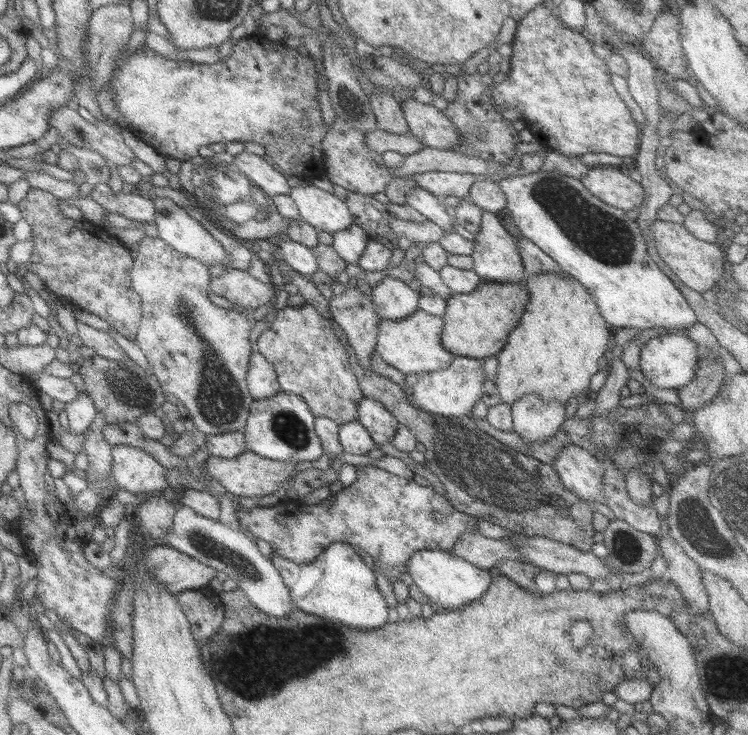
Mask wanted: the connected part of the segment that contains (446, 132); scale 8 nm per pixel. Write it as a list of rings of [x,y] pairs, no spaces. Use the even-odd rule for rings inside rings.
[[[416,99],[401,102],[409,131],[425,146],[453,150],[461,142],[461,136],[454,123],[437,107]]]

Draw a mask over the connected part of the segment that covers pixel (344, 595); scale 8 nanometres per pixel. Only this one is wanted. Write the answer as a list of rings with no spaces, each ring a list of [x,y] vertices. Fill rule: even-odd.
[[[343,542],[327,543],[312,562],[299,565],[272,553],[274,566],[280,571],[293,603],[318,618],[344,624],[354,630],[374,630],[388,623],[388,604],[376,587],[374,571],[362,561],[353,546]]]

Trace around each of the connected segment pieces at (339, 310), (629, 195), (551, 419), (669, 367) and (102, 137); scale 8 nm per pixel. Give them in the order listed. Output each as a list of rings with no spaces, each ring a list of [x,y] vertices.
[[[358,287],[334,295],[329,301],[329,313],[332,322],[342,329],[358,364],[371,370],[380,320],[371,296],[362,294]]]
[[[593,166],[580,178],[580,182],[598,200],[602,200],[607,206],[624,210],[624,212],[639,208],[645,198],[643,187],[632,180],[626,170],[619,170],[612,166]]]
[[[537,394],[519,398],[510,406],[513,431],[524,443],[544,443],[567,419],[565,406],[553,400],[544,402]]]
[[[668,333],[660,334],[643,344],[635,355],[634,365],[655,387],[678,390],[692,380],[698,360],[699,348],[697,343],[682,333]]]
[[[67,105],[51,108],[47,123],[58,132],[60,138],[67,140],[69,144],[97,152],[100,156],[113,162],[116,167],[131,165],[132,159],[136,159],[130,147],[124,143],[119,128],[111,127],[100,120],[90,123],[81,117],[77,110],[70,109]]]

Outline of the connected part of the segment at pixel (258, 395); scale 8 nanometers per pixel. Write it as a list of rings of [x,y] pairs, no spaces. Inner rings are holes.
[[[256,350],[250,355],[250,364],[245,379],[253,400],[266,400],[280,392],[274,367]]]

